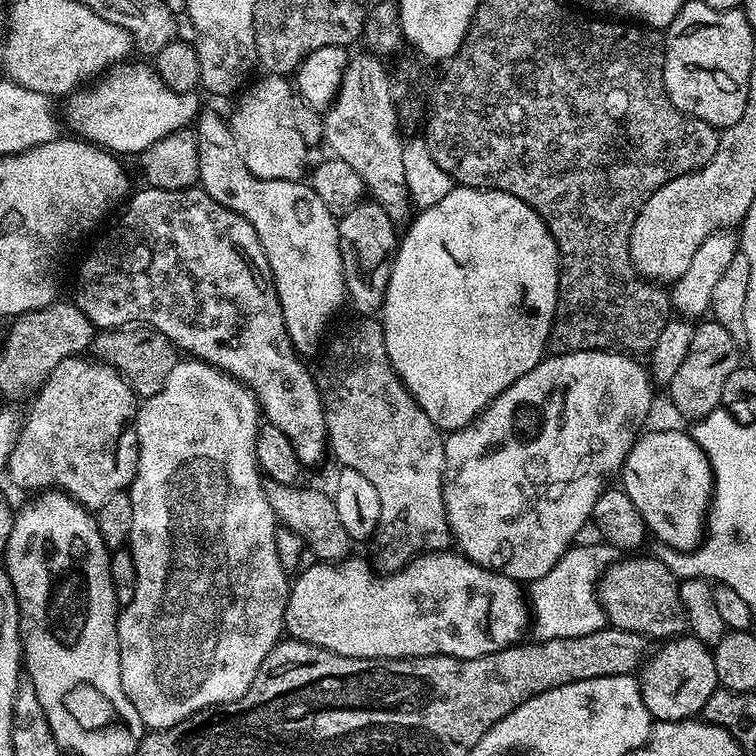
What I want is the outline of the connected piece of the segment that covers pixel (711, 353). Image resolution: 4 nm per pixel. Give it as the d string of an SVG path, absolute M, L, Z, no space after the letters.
M704 318L695 325L695 329L690 351L686 354L678 374L674 374L671 384L666 388L666 392L672 395L673 406L682 415L689 416L689 421L692 422L721 407L722 385L726 383L726 378L730 378L732 371L742 364L741 349L740 352L736 349L737 337L732 336L726 326L722 326L717 320Z

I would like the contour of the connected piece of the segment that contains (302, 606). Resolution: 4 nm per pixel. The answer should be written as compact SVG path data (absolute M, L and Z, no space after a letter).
M452 550L425 552L423 556L414 557L405 568L387 574L377 574L369 561L368 564L364 560L349 558L339 562L319 562L316 565L310 565L309 568L299 569L296 577L300 577L297 580L295 577L288 589L288 601L284 611L285 633L291 639L325 648L339 656L362 658L363 660L411 660L422 656L453 656L454 658L469 660L470 658L482 658L491 652L500 652L503 648L513 647L521 643L529 631L530 604L526 599L525 589L517 581L505 576L504 573L494 572L490 568L478 566L473 560L467 560L463 554L457 554Z

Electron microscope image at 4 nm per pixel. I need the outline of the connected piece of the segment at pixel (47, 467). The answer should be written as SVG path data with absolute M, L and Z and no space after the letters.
M81 354L62 358L62 362L58 362L44 383L39 385L36 394L36 401L28 408L28 416L26 412L23 417L20 437L8 459L7 479L25 488L28 494L59 490L89 510L101 508L112 495L125 491L136 477L138 462L138 397L128 381L108 364L101 364L99 360Z

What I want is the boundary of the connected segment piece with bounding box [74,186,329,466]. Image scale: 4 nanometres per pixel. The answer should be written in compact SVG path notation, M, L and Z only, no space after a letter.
M199 186L183 188L182 190L162 190L161 188L141 187L141 192L133 191L127 197L123 205L124 213L120 216L116 228L112 228L92 249L88 252L88 257L80 264L80 269L76 272L76 297L74 303L86 318L90 318L93 329L107 330L109 328L123 328L125 326L147 326L156 328L170 342L176 345L181 353L189 357L204 360L208 364L213 364L216 368L223 368L229 376L236 377L243 384L251 388L256 395L256 400L260 404L263 419L269 424L278 426L286 438L290 438L290 446L294 446L294 454L298 454L301 465L320 464L324 460L324 452L329 451L328 431L326 430L326 418L324 417L324 403L320 397L320 388L316 385L316 377L310 371L305 361L294 350L290 342L290 334L286 334L286 322L282 318L282 306L278 302L276 287L272 281L272 271L266 262L266 254L258 242L258 234L242 214L234 214L234 210L226 210L222 202L214 202L210 194L206 194Z

